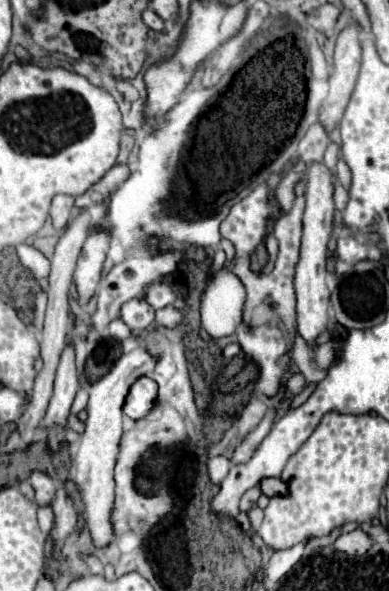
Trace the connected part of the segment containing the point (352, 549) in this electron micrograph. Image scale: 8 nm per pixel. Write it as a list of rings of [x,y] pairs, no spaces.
[[[358,527],[350,533],[342,533],[336,543],[334,543],[334,549],[336,551],[342,551],[346,555],[364,555],[372,545],[372,539]]]

